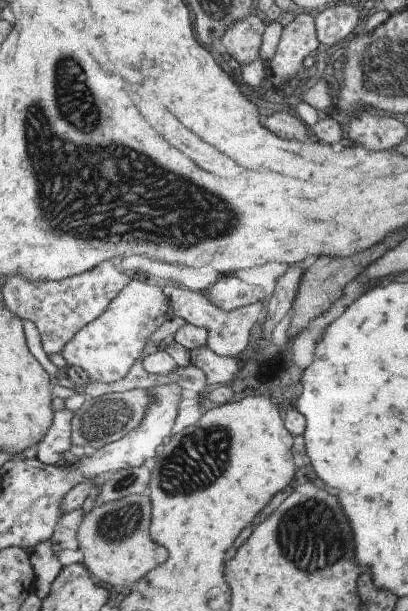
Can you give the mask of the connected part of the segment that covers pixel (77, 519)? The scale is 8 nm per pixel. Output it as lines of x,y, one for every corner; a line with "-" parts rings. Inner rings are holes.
77,508
63,513
57,520
54,530
47,540
55,557
64,549
74,550
77,548
76,533
84,514
80,508

